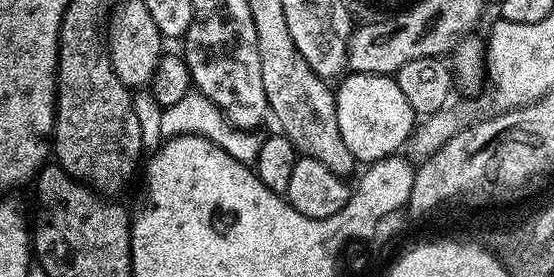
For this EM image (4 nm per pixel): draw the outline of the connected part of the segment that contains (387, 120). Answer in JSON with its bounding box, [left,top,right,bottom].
[335,72,418,163]

